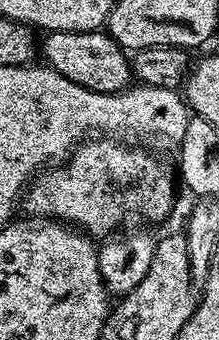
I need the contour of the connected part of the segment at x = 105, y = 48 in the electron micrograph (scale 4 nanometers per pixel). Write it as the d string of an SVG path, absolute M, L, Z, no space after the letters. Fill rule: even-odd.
M102 30L92 32L60 32L47 33L41 39L40 54L45 65L51 66L60 76L68 76L72 84L80 84L92 92L115 94L117 90L125 90L132 82L132 62L127 51L123 50L117 40Z

